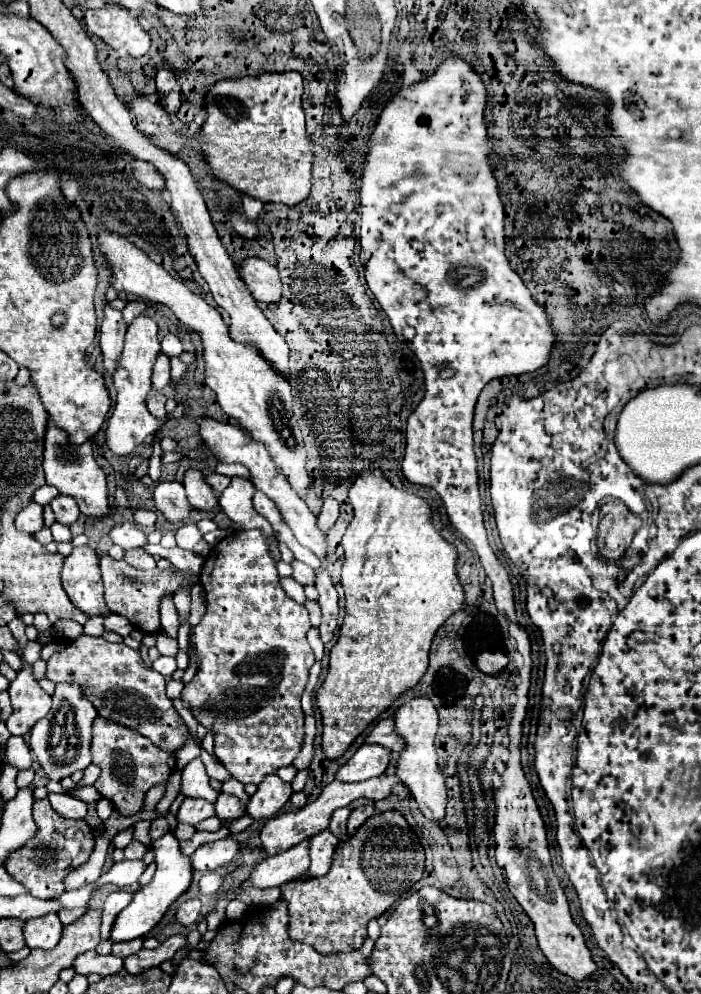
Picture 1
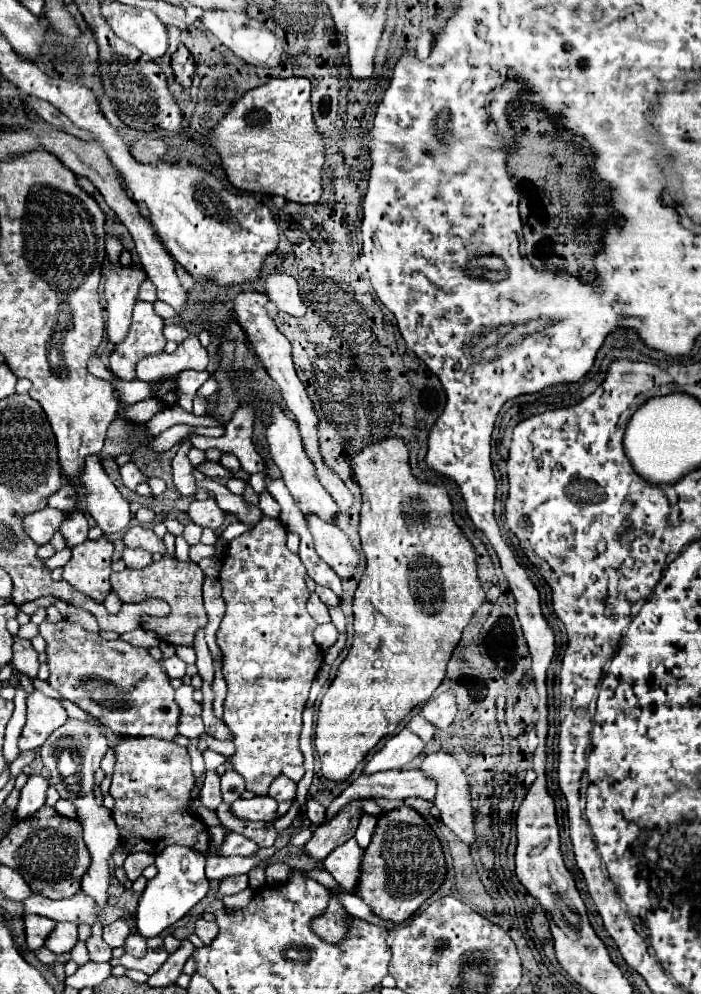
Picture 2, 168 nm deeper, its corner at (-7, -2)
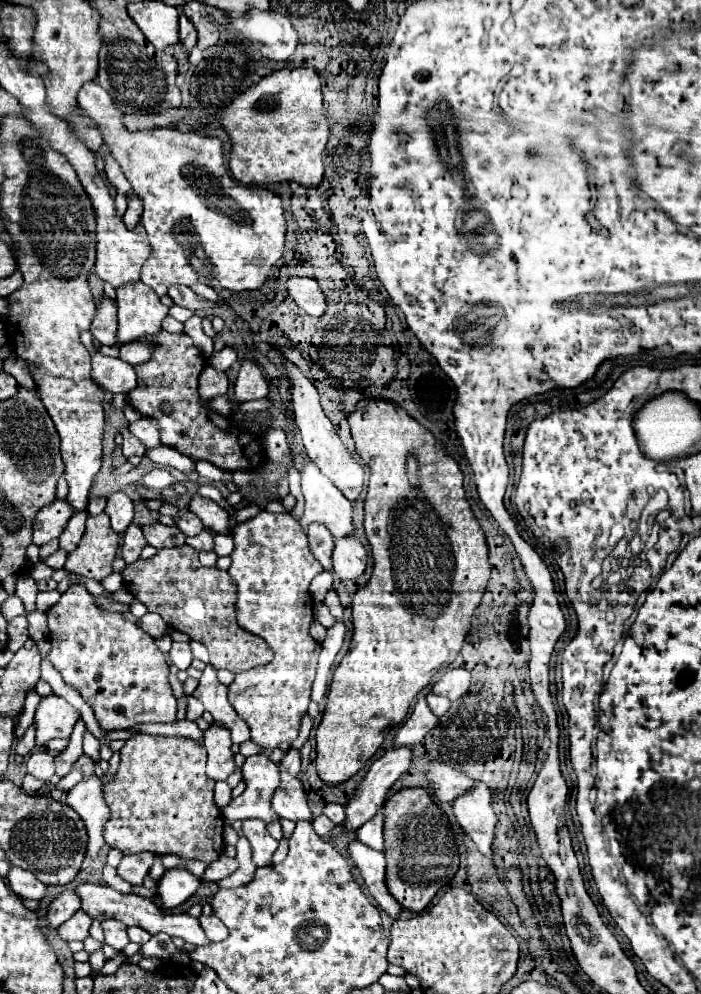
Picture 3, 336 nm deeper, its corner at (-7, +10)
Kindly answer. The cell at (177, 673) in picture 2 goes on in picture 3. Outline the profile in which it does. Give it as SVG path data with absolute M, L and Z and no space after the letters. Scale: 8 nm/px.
M173 642L171 650L169 650L169 658L179 670L187 670L191 666L191 660L193 660L189 644L187 642Z

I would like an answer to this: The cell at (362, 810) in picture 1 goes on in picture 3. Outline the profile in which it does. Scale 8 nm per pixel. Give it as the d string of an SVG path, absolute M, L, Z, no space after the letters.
M379 810L369 822L357 830L357 838L377 850L383 850L383 812Z

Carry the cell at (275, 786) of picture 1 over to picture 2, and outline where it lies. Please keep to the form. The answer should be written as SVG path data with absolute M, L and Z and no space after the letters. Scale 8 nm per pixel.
M281 774L271 782L269 796L275 798L277 802L293 802L295 800L295 790L297 790L297 784L291 778L287 778L285 774Z

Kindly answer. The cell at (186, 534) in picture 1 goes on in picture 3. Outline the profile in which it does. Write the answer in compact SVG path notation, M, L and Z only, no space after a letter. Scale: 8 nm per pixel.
M183 512L177 520L177 528L185 534L185 536L197 536L205 526L203 522L193 514L193 512Z

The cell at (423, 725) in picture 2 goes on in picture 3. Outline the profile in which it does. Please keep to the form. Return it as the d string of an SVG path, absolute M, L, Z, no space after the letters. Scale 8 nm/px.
M429 692L425 698L427 698L427 704L429 704L429 708L433 710L433 714L435 714L437 718L441 718L441 716L449 710L449 706L451 706L447 700L443 700L441 696L435 696L433 692Z

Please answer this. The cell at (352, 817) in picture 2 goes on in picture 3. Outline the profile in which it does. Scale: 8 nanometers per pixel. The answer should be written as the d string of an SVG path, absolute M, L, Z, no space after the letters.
M393 748L387 750L379 760L375 760L355 792L349 796L345 808L345 820L343 830L353 832L361 824L365 824L377 810L381 810L387 790L393 786L393 782L407 772L411 762L411 748Z

